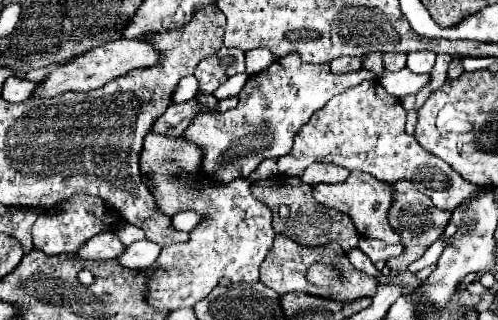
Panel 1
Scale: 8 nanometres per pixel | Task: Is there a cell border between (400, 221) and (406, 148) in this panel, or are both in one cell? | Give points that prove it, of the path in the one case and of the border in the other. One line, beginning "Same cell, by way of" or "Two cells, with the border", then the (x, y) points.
Two cells, with the border (393, 184), (405, 178), (413, 182), (413, 185), (421, 193), (428, 195), (433, 200), (433, 205), (437, 209), (452, 213)

